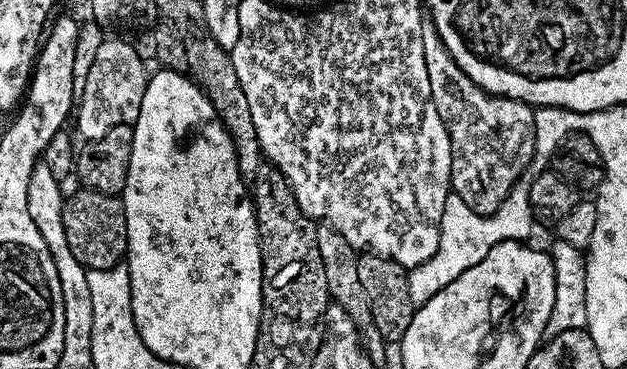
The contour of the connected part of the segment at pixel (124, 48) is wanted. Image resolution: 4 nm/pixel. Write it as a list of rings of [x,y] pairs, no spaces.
[[[107,39],[99,43],[99,51],[95,55],[95,63],[91,63],[91,71],[87,71],[87,83],[79,91],[79,100],[75,105],[75,121],[77,117],[76,136],[88,143],[95,139],[103,139],[111,127],[132,125],[139,119],[139,107],[143,107],[143,95],[149,82],[150,70],[145,70],[145,61],[137,54],[137,49],[129,41],[113,41]]]

